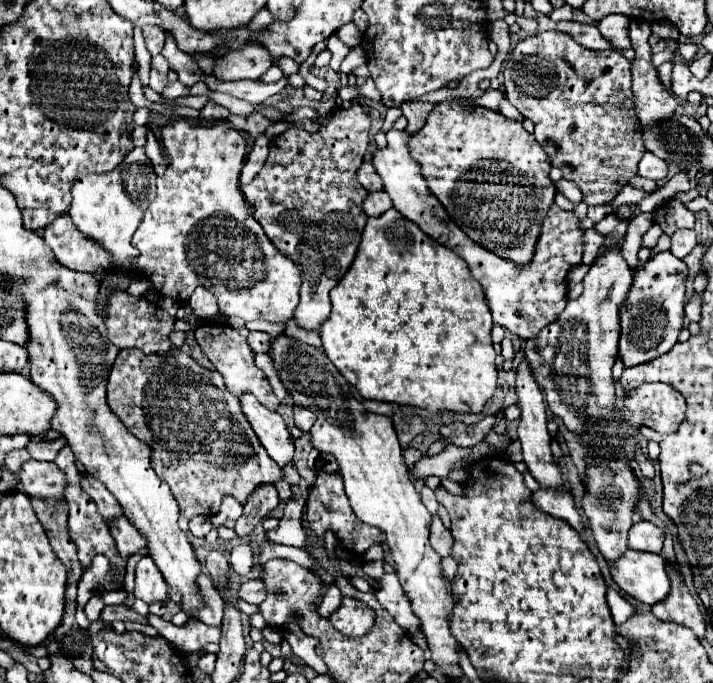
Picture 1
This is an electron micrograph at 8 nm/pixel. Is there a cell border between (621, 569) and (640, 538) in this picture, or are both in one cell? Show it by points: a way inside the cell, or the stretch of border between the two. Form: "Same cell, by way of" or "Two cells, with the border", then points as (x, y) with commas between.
Two cells, with the border (629, 547), (633, 548), (634, 550), (641, 550), (644, 552), (653, 552), (656, 554), (661, 554)

